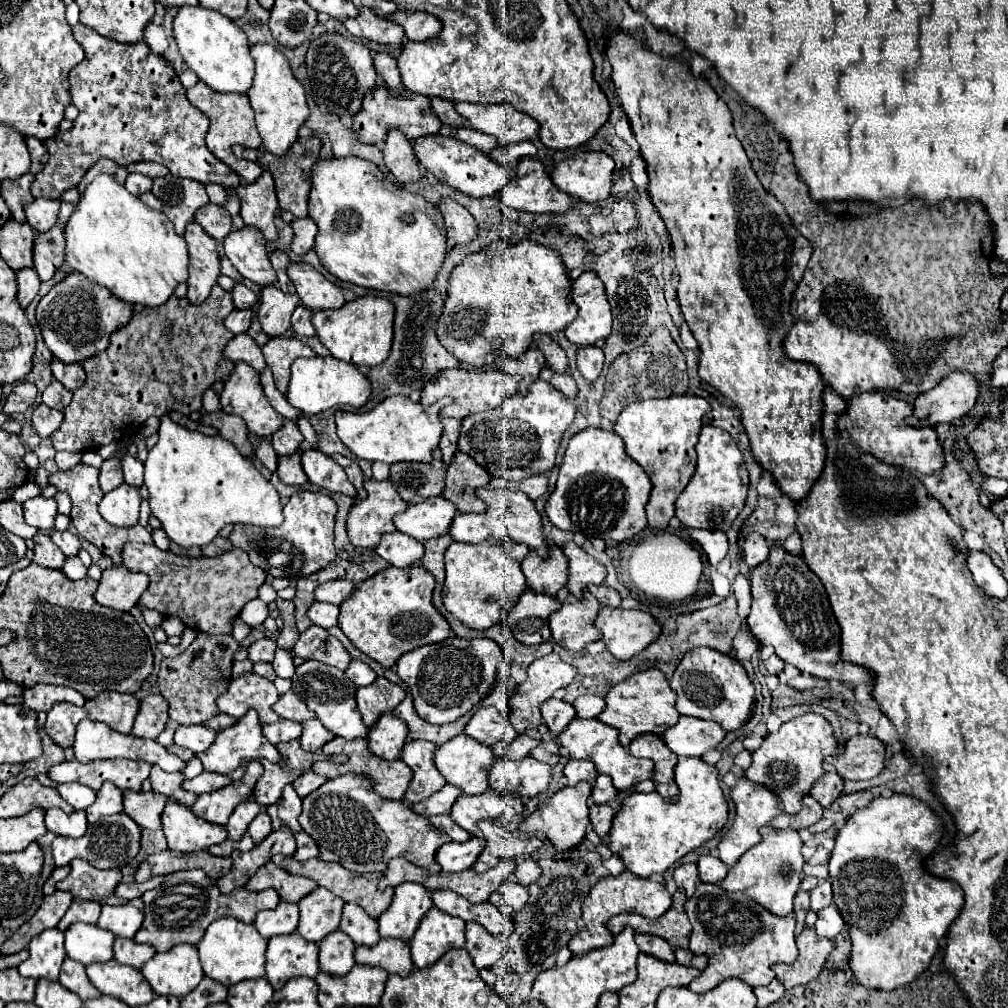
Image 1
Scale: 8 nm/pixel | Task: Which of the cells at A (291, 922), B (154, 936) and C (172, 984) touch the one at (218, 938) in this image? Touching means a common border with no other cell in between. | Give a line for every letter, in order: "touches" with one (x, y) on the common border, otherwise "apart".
A: touches (259, 932)
B: touches (219, 917)
C: touches (200, 960)

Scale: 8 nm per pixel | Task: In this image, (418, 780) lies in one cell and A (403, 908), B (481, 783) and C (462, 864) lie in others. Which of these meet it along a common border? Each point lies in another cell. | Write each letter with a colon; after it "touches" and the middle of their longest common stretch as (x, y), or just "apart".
A: apart
B: touches (437, 768)
C: apart

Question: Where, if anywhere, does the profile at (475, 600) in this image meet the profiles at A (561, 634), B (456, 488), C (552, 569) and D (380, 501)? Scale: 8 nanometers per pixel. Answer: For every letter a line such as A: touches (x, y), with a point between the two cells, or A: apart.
A: apart
B: apart
C: touches (521, 569)
D: apart

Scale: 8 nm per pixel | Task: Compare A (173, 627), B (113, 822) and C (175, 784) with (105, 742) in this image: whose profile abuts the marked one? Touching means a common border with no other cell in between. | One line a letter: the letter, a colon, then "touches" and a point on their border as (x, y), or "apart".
A: apart
B: apart
C: touches (165, 770)

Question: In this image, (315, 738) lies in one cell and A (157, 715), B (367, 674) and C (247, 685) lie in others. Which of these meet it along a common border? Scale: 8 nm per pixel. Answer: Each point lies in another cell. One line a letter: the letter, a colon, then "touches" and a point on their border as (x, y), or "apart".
A: apart
B: apart
C: apart

